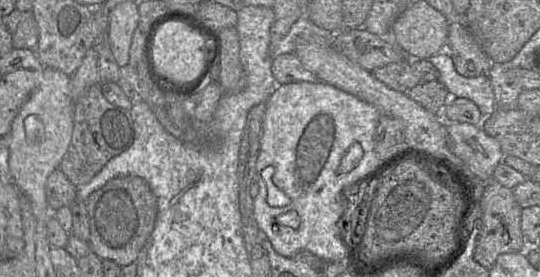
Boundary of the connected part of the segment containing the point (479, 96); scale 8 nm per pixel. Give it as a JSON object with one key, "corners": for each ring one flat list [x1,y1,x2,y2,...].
{"corners":[[440,51,428,59,438,70,438,81,456,98,466,98,478,107,483,120,487,120,496,110,493,89,488,75,467,78,460,75,449,53]]}

